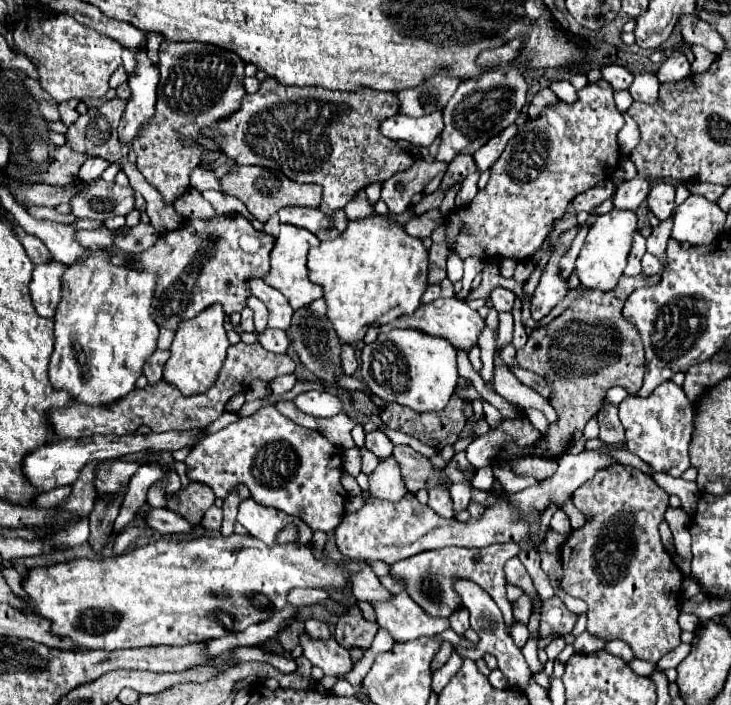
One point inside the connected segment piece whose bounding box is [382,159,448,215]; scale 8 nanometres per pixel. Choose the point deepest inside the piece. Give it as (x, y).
(397, 192)

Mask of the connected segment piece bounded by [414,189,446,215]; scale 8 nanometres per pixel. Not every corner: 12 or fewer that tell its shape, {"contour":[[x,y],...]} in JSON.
{"contour":[[444,189],[424,195],[414,213],[422,215],[430,209],[438,209],[446,197]]}

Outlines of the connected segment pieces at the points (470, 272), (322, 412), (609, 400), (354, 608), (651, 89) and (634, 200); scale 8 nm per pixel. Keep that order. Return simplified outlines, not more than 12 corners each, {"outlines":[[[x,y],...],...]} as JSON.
{"outlines":[[[469,257],[463,262],[463,288],[455,297],[465,300],[474,278],[482,272],[485,261]],[[306,391],[294,405],[312,417],[334,417],[342,411],[338,397]],[[612,387],[606,391],[602,407],[620,405],[628,393]],[[350,605],[336,623],[336,641],[350,647],[372,645],[378,623]],[[654,73],[634,77],[628,91],[634,101],[658,101],[660,81]],[[650,179],[624,181],[614,195],[616,209],[638,209],[650,193]]]}

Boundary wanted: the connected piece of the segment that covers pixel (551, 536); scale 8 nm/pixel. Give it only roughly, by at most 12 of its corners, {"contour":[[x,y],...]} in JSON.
{"contour":[[548,531],[546,551],[558,553],[566,537]]}

